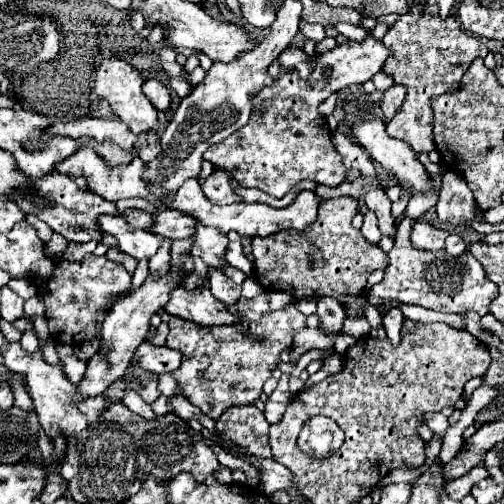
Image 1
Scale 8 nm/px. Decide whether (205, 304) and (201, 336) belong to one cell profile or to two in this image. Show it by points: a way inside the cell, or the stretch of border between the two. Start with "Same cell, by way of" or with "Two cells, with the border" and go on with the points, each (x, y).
Two cells, with the border (170, 315), (195, 321), (201, 326), (240, 323), (244, 331), (248, 332), (247, 320), (233, 314), (227, 306)

